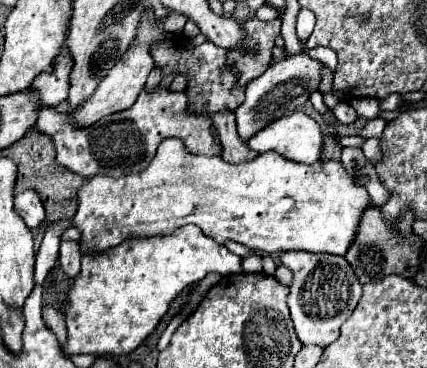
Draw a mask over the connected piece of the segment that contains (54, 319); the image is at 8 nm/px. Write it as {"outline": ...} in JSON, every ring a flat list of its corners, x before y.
{"outline":[[43,305,43,321,45,321,45,325,55,333,59,345,65,347,65,343,67,343,67,329,63,327,63,321,65,321,63,315,61,315,55,307]]}

